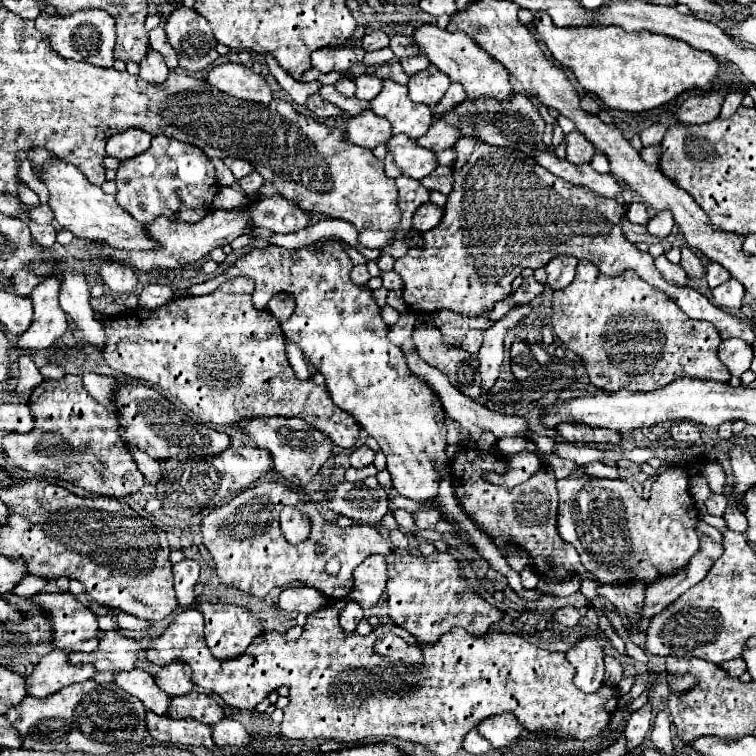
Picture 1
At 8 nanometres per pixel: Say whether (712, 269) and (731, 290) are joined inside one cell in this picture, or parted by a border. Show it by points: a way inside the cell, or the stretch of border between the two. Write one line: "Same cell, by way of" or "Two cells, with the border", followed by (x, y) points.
Two cells, with the border (708, 290), (716, 288), (721, 284), (724, 284), (725, 282), (727, 282), (727, 280), (730, 280), (732, 277)

